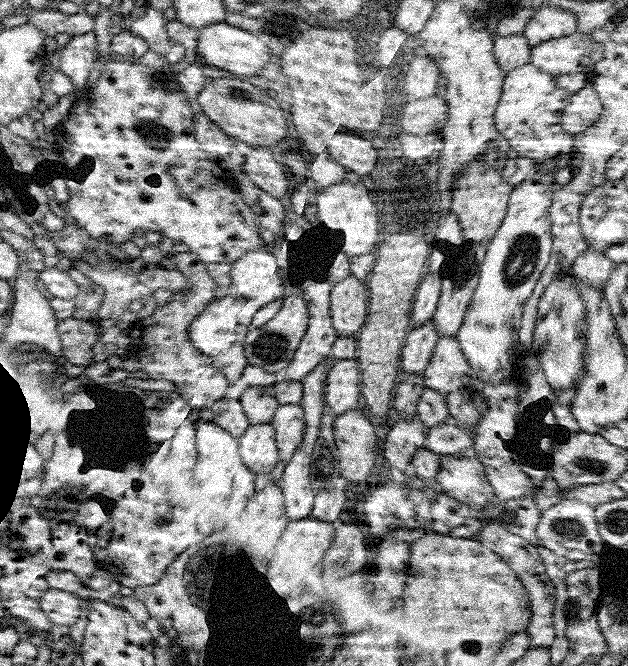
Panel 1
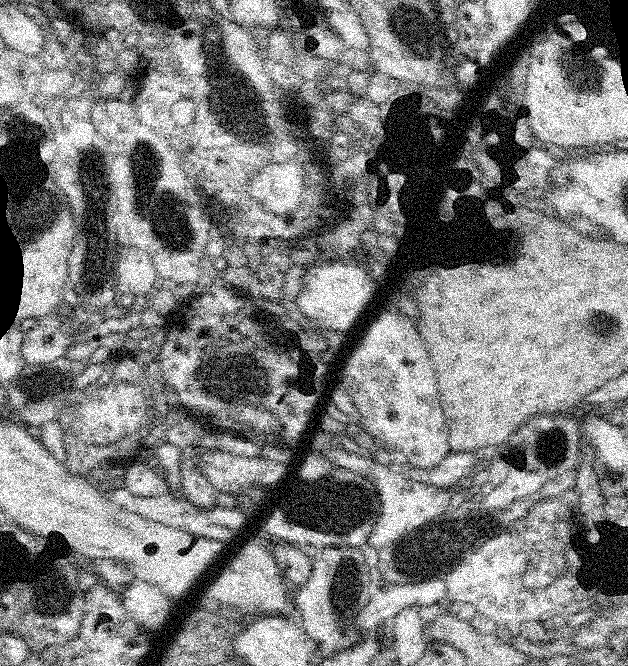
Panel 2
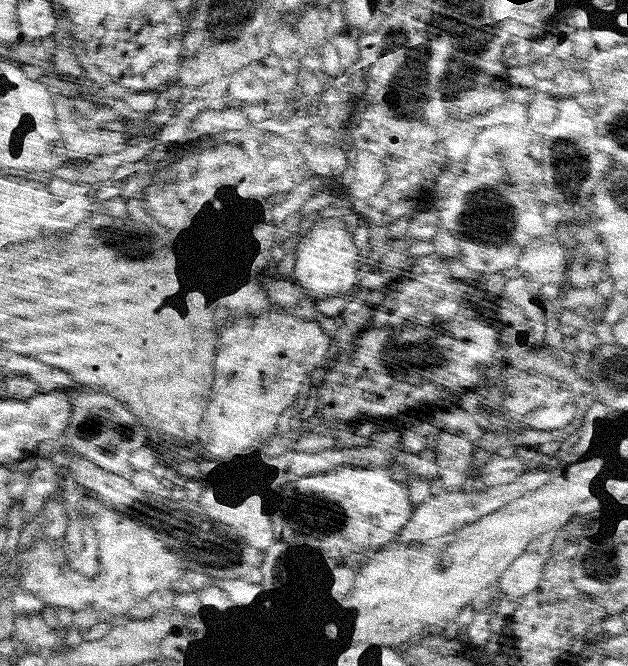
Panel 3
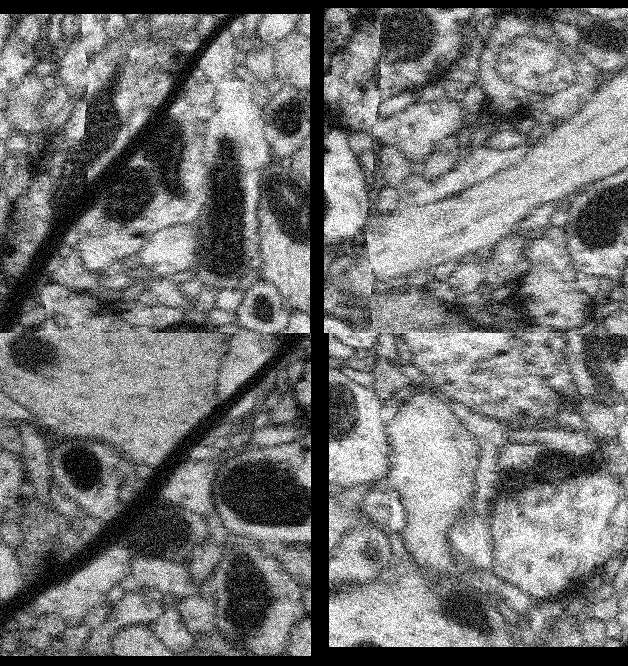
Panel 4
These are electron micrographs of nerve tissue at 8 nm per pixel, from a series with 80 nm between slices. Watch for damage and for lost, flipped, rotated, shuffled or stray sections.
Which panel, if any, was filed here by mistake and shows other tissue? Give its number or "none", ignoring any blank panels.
1

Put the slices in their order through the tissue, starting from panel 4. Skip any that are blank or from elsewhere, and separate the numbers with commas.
4, 2, 3

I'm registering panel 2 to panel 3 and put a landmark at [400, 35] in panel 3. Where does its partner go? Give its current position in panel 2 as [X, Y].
[209, 21]

